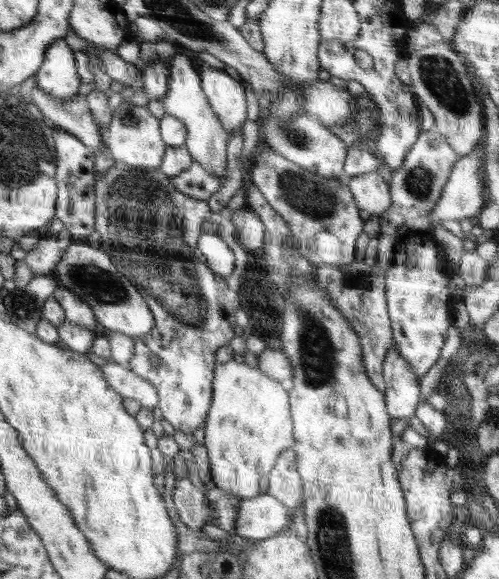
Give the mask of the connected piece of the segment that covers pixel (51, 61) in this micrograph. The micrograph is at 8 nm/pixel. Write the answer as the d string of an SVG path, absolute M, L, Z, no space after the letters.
M65 38L53 41L46 50L40 69L34 74L36 86L56 100L78 95L81 84L73 49Z

